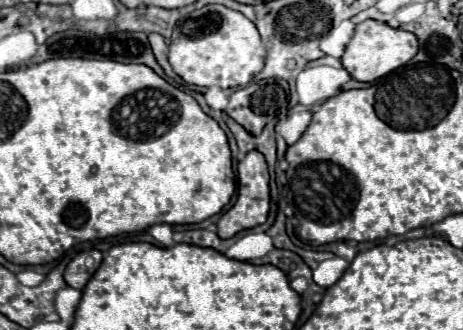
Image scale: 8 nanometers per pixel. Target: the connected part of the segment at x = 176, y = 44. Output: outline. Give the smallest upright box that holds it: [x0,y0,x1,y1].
[168,4,264,88]

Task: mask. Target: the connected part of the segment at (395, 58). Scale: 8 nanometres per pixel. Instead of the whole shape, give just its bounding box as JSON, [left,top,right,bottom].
[342,20,418,82]

